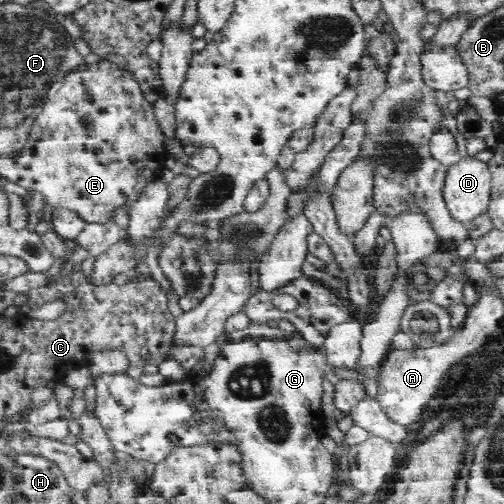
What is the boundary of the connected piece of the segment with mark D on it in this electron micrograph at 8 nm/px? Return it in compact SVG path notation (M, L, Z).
M475 156L447 167L443 197L456 220L465 224L488 212L491 178L489 164Z

